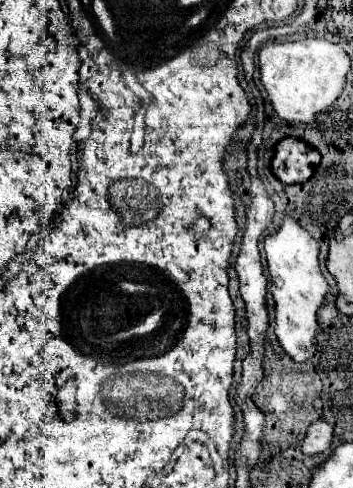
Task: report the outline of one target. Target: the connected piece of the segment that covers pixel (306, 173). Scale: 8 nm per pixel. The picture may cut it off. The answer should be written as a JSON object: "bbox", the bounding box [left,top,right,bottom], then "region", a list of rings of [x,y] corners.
{"bbox":[272,137,320,183],"region":[[[286,137],[276,145],[272,171],[282,183],[306,183],[320,165],[320,153],[302,139]]]}

